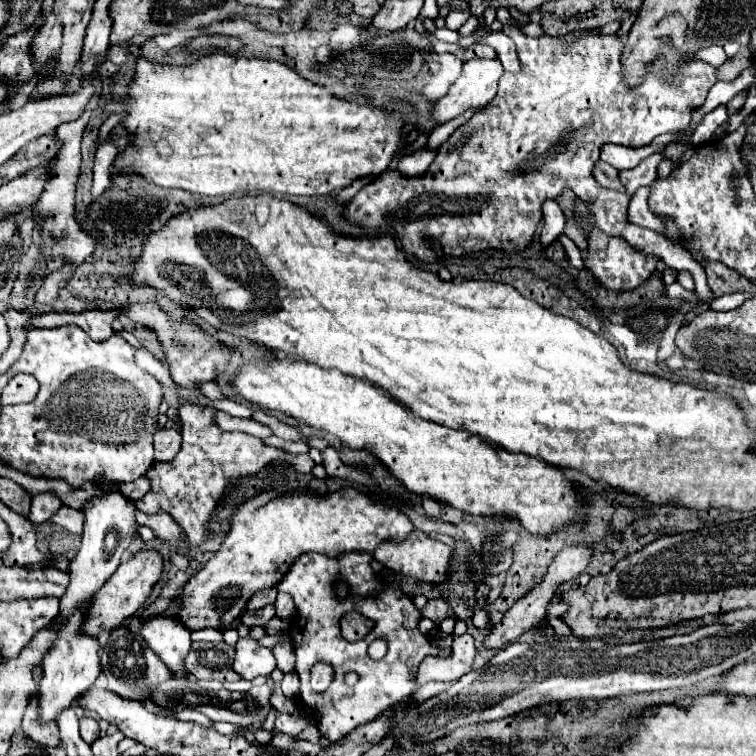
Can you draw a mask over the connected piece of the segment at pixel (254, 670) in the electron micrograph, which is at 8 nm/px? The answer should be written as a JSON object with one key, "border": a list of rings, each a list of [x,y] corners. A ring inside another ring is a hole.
{"border":[[[245,636],[239,638],[235,646],[233,668],[245,680],[253,680],[255,676],[269,676],[277,668],[277,662],[271,648],[265,648],[255,638]]]}

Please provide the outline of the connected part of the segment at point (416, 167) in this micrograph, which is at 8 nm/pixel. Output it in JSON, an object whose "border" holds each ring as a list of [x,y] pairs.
{"border":[[[423,146],[407,156],[403,156],[397,164],[397,170],[401,174],[425,174],[429,164],[433,162],[433,156],[437,154],[437,148],[429,148],[429,146]]]}

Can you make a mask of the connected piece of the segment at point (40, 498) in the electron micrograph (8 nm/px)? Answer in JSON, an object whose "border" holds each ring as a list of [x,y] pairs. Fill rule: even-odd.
{"border":[[[41,492],[41,494],[33,496],[31,512],[33,512],[33,522],[37,526],[47,522],[49,516],[55,514],[57,510],[59,510],[59,496],[55,492]]]}

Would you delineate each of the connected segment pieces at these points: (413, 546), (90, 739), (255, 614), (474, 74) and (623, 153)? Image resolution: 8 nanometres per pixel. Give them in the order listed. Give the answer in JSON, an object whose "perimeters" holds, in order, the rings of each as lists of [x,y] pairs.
{"perimeters":[[[[413,530],[409,534],[409,538],[401,544],[393,544],[393,542],[379,544],[377,550],[375,550],[375,560],[379,560],[381,564],[385,564],[387,568],[391,568],[397,574],[411,576],[411,578],[421,580],[425,584],[443,584],[451,574],[451,570],[449,570],[451,548],[445,546],[443,542],[439,542],[439,540],[425,536],[421,530]]],[[[83,716],[79,722],[81,722],[81,738],[87,744],[93,744],[99,738],[99,734],[101,734],[99,722],[95,718],[91,718],[91,716]]],[[[269,604],[269,606],[259,608],[259,610],[245,610],[241,614],[241,624],[245,624],[245,626],[265,626],[273,616],[275,616],[275,608],[273,608],[273,604]]],[[[477,58],[467,60],[461,76],[449,92],[439,98],[437,108],[433,110],[435,120],[443,124],[467,108],[489,104],[497,92],[497,82],[501,76],[503,66],[499,62],[477,62]]],[[[661,134],[653,140],[653,144],[641,146],[641,148],[629,148],[629,146],[619,146],[619,144],[603,144],[601,146],[601,160],[611,164],[617,170],[629,170],[635,168],[643,158],[647,158],[653,152],[661,152],[661,146],[667,142],[673,142],[673,134]]]]}

